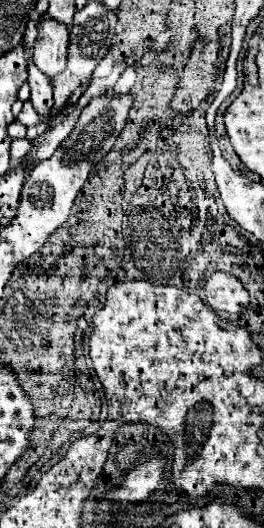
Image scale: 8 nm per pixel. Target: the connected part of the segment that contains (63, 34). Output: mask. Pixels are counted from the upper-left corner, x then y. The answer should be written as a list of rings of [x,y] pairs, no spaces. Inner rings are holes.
[[[47,18],[39,24],[39,36],[33,44],[33,62],[49,78],[61,74],[67,66],[69,30]]]

